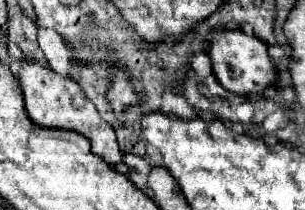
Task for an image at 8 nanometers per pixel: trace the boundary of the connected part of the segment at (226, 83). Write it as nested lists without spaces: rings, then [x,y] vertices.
[[[217,31],[217,47],[209,51],[209,57],[219,83],[227,91],[237,93],[241,97],[249,97],[253,93],[259,95],[275,83],[277,69],[273,59],[269,57],[267,45],[253,35],[245,35],[243,31]]]

